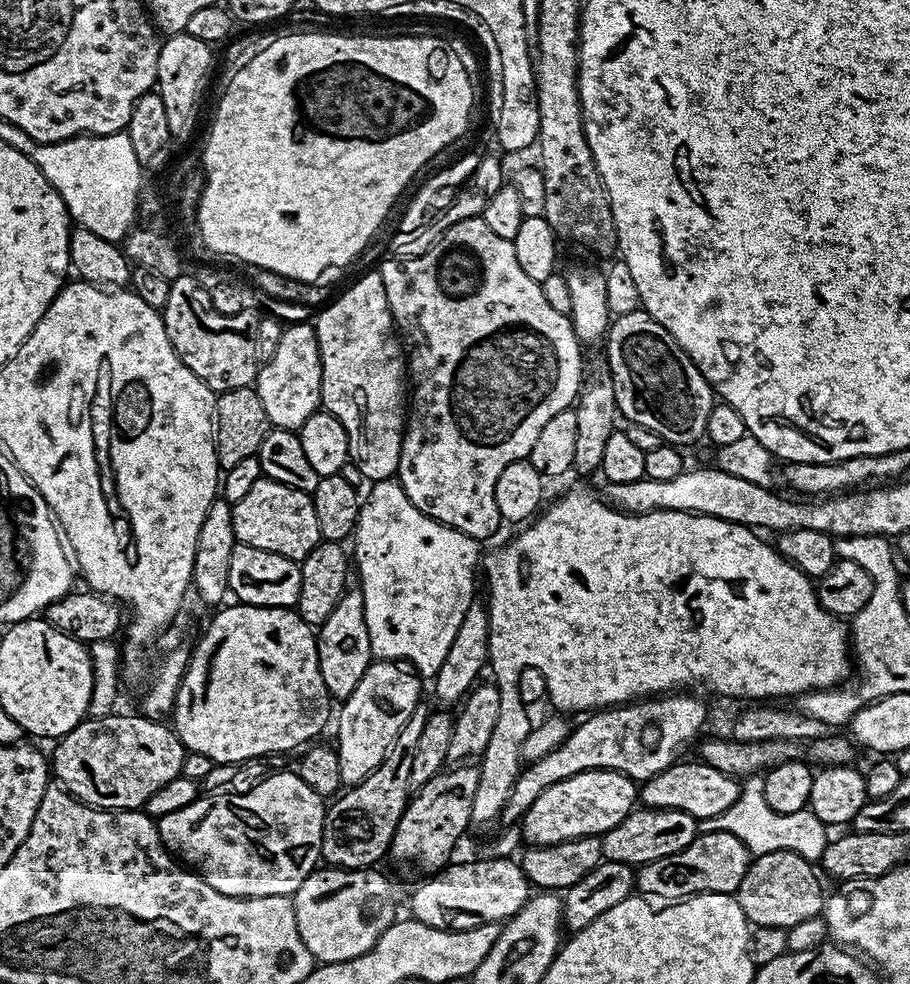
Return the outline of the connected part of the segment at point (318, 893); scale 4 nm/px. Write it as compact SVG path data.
M320 866L298 886L294 894L298 934L302 934L302 942L306 942L306 950L310 950L313 961L346 962L358 958L358 954L366 954L397 919L392 884L376 871L380 870Z

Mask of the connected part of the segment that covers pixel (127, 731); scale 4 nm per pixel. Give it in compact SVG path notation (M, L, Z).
M115 712L82 720L55 743L54 754L50 756L55 779L72 796L108 811L143 809L150 794L181 775L186 751L184 743L176 737L175 727L143 714L121 714Z

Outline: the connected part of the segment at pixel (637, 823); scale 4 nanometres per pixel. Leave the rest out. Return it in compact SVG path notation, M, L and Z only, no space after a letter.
M640 806L626 818L622 818L618 826L604 833L600 845L604 851L604 859L639 866L686 850L686 846L694 842L696 835L698 835L698 822L690 814L682 810Z

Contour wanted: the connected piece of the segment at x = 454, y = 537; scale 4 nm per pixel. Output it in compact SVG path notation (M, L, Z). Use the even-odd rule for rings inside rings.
M399 479L377 480L369 488L372 489L369 490L368 496L366 492L363 497L360 516L356 519L354 568L355 571L356 568L360 571L358 587L360 593L364 595L366 630L370 630L370 650L376 660L405 660L406 662L412 662L421 677L435 677L437 670L442 666L442 662L446 662L446 653L449 652L451 644L454 643L454 634L458 634L458 626L462 626L462 618L466 618L466 610L474 603L472 591L476 588L476 572L478 576L478 565L482 560L481 545L474 538L470 538L466 534L462 534L458 530L454 530L450 526L430 518L422 510L418 510L418 506L414 506L414 502L410 502L410 498L406 498L406 490L401 486Z

